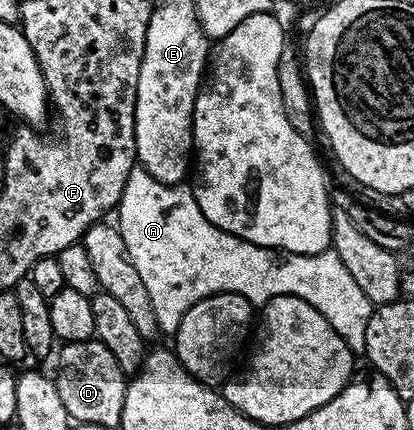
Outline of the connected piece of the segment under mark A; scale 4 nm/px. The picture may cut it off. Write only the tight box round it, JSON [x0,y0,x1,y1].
[117,165,373,353]

